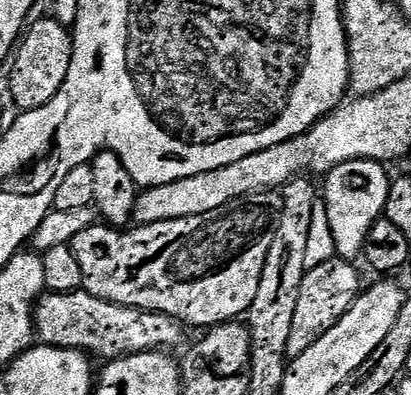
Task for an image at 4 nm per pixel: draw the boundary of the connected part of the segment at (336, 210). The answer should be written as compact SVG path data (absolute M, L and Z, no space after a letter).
M345 161L325 174L326 202L324 208L327 223L334 240L334 251L339 258L354 259L361 254L362 244L368 231L383 216L391 174L386 174L387 166L381 161Z

